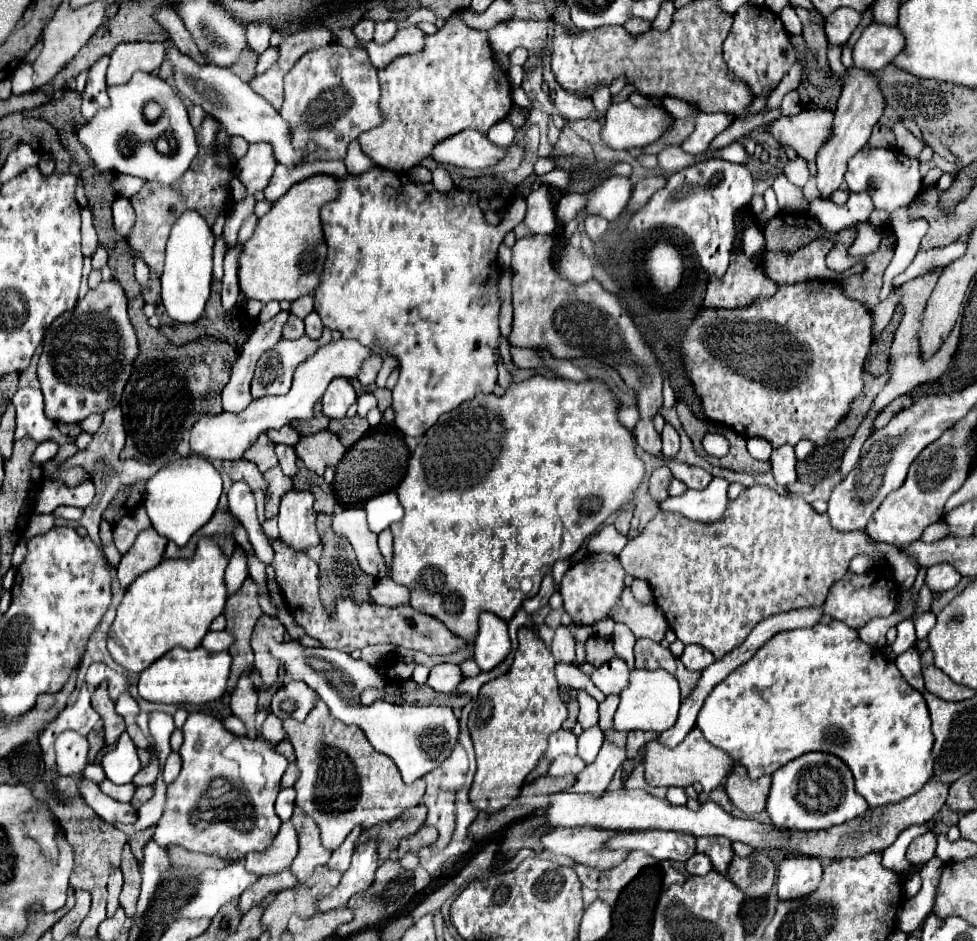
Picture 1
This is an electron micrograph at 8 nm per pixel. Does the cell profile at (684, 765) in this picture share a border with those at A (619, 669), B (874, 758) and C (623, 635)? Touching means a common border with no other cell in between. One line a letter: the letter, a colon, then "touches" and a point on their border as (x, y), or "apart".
A: apart
B: touches (715, 745)
C: apart

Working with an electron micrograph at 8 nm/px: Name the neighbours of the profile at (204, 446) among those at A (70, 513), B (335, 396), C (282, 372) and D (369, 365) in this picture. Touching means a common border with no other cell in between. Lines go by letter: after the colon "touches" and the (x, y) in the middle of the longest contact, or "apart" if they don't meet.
A: apart
B: touches (329, 384)
C: touches (293, 374)
D: touches (361, 364)

